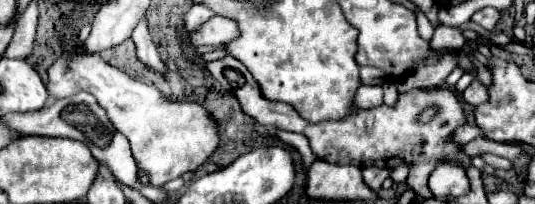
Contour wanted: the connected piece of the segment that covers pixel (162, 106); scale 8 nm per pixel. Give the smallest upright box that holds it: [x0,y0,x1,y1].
[47,29,219,187]

